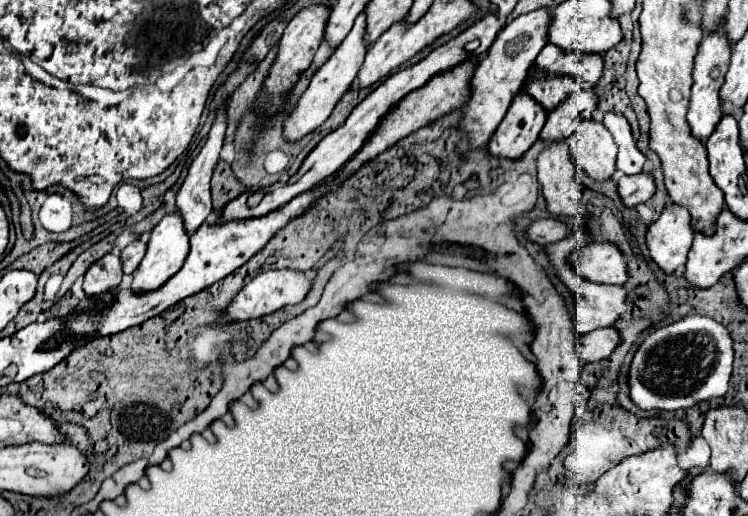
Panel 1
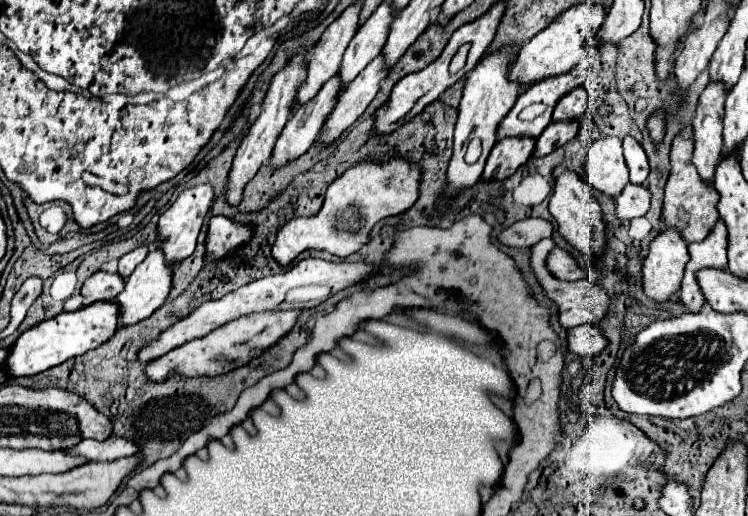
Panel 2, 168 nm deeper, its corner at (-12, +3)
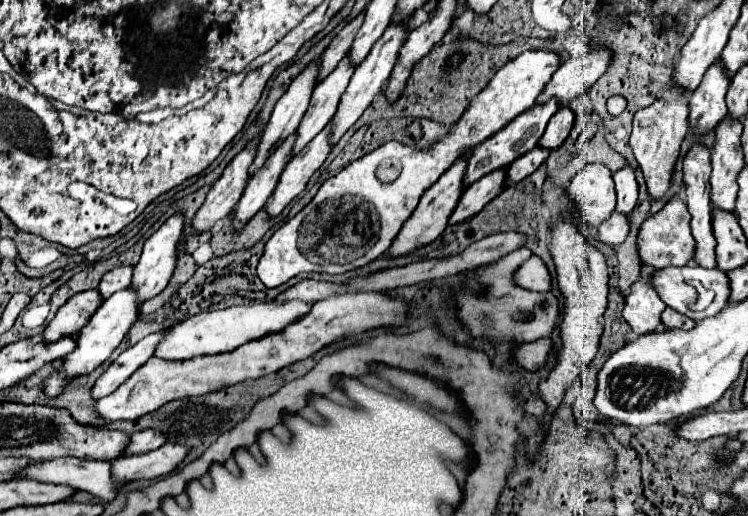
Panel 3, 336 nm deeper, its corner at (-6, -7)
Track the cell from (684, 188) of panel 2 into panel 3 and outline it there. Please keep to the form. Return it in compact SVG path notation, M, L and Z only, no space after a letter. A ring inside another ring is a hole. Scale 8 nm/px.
M674 196L660 212L650 216L640 232L638 232L638 252L644 264L652 268L666 268L666 266L684 266L696 250L696 240L690 232L690 214L688 206L680 196Z

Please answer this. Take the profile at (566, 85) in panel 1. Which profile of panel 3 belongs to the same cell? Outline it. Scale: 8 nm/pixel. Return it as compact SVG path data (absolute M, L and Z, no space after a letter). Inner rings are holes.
M570 106L560 108L560 110L550 118L550 122L548 122L548 126L546 126L546 132L544 132L544 136L540 138L538 144L544 146L544 148L550 148L550 150L558 148L558 146L568 138L570 130L572 130L572 126L574 126L574 118L576 118L576 114L574 114L574 110L572 110Z

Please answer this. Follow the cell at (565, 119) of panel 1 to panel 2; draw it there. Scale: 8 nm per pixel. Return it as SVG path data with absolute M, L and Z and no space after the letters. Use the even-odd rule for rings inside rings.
M572 120L572 122L552 122L548 124L548 128L536 138L534 144L534 158L538 156L546 156L550 152L554 152L556 148L564 146L568 140L572 140L576 136L580 128L580 120Z

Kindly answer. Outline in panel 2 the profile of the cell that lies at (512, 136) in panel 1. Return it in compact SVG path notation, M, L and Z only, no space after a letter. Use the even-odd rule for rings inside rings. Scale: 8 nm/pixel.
M506 138L498 142L486 160L482 180L506 180L512 176L532 156L534 142L534 138Z

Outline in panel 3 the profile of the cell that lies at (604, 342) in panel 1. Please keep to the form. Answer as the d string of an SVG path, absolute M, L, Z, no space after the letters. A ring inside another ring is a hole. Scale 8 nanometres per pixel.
M544 338L544 340L532 342L532 344L524 344L516 352L516 358L526 370L540 370L548 362L550 352L552 352L552 340Z

